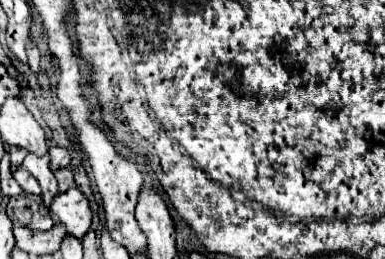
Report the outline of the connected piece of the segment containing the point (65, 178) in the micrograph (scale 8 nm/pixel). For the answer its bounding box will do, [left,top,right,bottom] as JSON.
[55,168,75,192]

